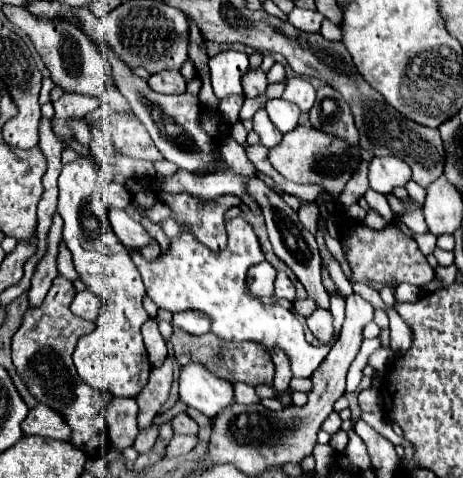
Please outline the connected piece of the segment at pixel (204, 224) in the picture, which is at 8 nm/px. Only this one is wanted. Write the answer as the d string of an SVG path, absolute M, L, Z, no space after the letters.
M139 178L139 182L143 184L145 192L151 192L159 202L163 202L165 206L171 208L173 212L173 220L177 224L183 224L183 226L189 226L189 232L201 242L205 244L207 248L211 250L225 250L227 246L227 234L225 234L225 222L223 222L223 214L233 208L233 206L239 206L241 200L237 196L231 196L231 194L223 194L223 196L217 196L215 200L203 200L203 198L197 198L189 192L167 192L163 188L157 186L157 180L155 178Z

